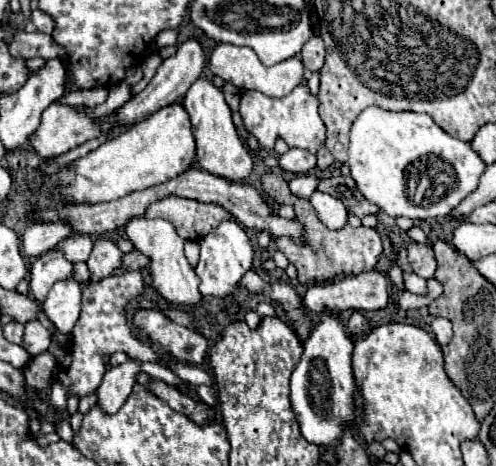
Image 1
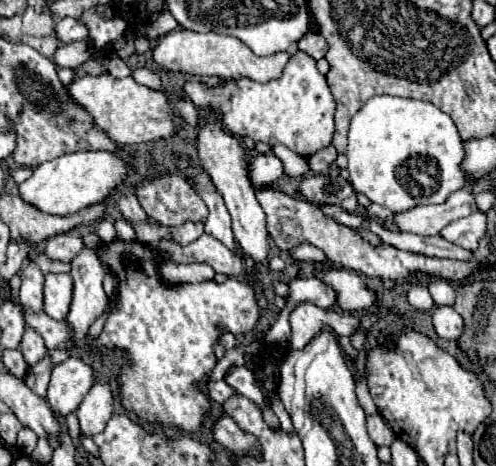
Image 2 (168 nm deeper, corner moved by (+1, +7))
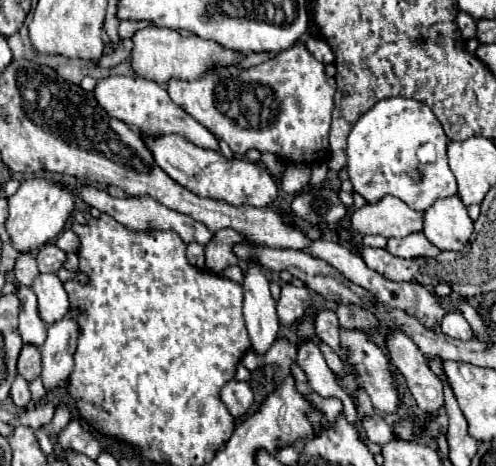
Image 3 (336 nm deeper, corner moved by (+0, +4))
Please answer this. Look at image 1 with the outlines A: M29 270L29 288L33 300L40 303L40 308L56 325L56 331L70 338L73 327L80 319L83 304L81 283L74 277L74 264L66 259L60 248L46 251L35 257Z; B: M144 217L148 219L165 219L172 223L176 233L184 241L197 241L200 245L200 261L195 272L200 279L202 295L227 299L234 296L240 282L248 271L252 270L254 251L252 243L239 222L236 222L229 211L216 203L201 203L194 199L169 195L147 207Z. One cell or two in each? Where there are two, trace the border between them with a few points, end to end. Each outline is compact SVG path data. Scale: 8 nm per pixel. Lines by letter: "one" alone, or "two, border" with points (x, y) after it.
A: two, border (73, 278), (57, 280), (48, 289), (40, 303)
B: two, border (232, 219), (220, 222), (199, 242)

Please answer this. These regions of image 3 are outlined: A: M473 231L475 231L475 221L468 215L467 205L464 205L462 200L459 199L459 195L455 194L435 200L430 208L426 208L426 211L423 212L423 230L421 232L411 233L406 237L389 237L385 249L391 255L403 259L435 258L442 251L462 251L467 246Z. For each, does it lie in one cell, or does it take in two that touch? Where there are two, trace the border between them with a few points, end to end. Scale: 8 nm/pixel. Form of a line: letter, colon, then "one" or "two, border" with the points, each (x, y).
A: two, border (421, 231), (431, 242), (441, 251)

